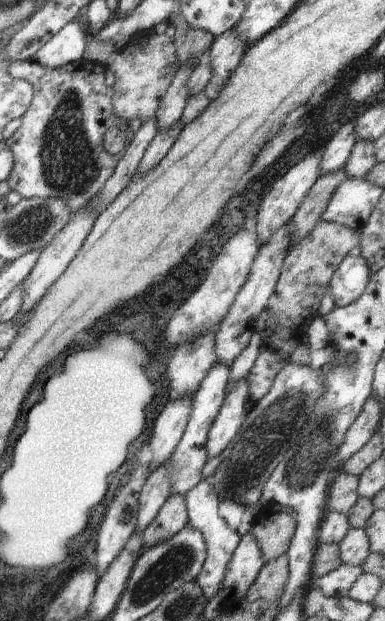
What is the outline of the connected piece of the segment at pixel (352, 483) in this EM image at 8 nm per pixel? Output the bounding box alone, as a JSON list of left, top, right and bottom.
[327,470,360,514]

